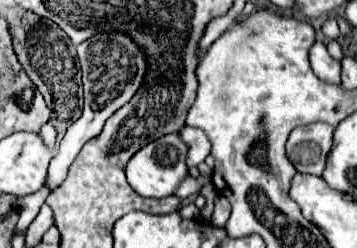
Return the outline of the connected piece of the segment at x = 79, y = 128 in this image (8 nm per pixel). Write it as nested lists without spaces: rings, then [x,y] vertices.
[[[98,33],[78,47],[78,59],[82,65],[82,83],[84,83],[84,111],[82,117],[72,123],[60,141],[58,153],[50,163],[46,185],[50,189],[56,189],[60,181],[64,181],[68,167],[80,153],[80,149],[102,131],[102,125],[110,115],[114,115],[124,103],[130,101],[130,97],[140,89],[146,75],[146,53],[140,49],[140,45],[126,33]]]

